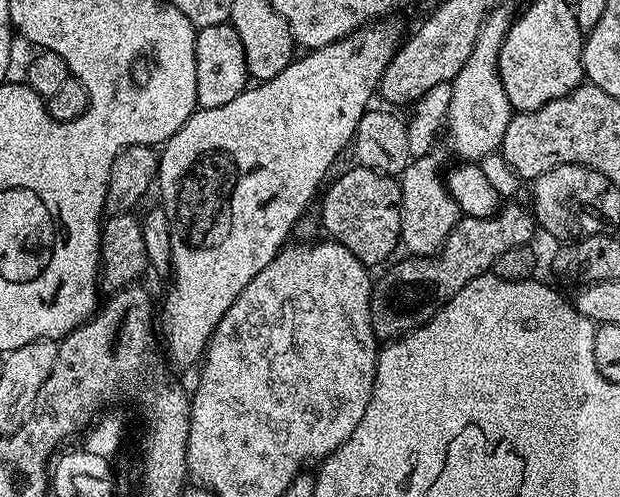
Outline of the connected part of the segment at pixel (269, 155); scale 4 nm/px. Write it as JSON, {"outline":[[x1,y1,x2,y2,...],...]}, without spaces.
{"outline":[[378,20,371,25,361,26,359,30,352,31,347,38,339,38,337,42,329,42,328,45,321,46,318,50,303,53,303,58,302,55,295,57,294,61,288,64,288,68,280,72,280,76,276,76,270,82,258,82,251,85,243,90,240,96,236,96,236,100,220,108,195,109,193,116,161,147,156,190,162,193,160,206,165,210,170,225,170,239,172,240,170,269,172,273,168,278,170,291,166,294,166,303,160,306,160,334,164,339,164,350,168,358,168,353,170,353,171,363,174,361,178,366,190,366,195,361,195,365,205,355,206,343,209,342,216,324,220,324,224,312,228,312,236,296,240,296,240,292,244,292,244,288,252,284,252,276,264,272,264,268,268,268,268,264,277,256,278,251,287,245,286,237,289,236,290,229,301,220,306,205,313,200,314,193,316,193,316,198,320,187,327,181,326,173,329,172,330,165,341,156,345,146,347,149,353,143,356,128,371,105,370,97,375,97,384,68,388,68,388,64,394,59,394,53,398,51,400,45,397,28,389,26,388,23,389,21,386,20]]}

